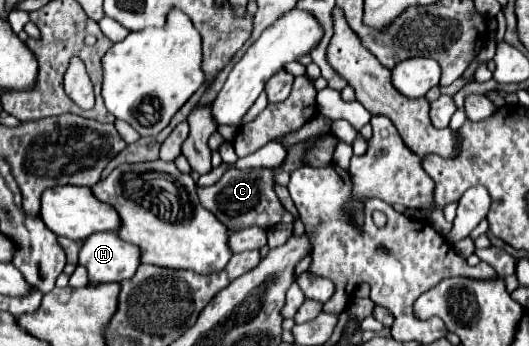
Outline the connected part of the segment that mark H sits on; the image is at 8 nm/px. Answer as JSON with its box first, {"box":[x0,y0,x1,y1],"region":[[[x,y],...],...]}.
{"box":[79,231,137,283],"region":[[[99,231],[83,241],[79,265],[89,271],[91,283],[119,283],[137,271],[137,247],[121,241],[115,231]]]}

